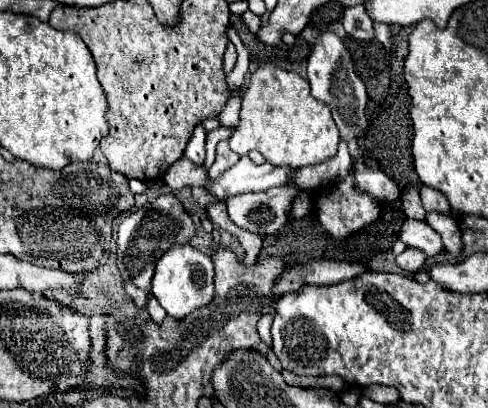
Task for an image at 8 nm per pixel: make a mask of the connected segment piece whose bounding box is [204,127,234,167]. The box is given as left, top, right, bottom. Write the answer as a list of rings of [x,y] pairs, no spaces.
[[[222,127],[222,129],[216,129],[216,131],[208,133],[208,137],[206,137],[206,161],[204,161],[204,167],[210,167],[214,163],[218,141],[230,139],[232,131],[234,131],[234,127]]]

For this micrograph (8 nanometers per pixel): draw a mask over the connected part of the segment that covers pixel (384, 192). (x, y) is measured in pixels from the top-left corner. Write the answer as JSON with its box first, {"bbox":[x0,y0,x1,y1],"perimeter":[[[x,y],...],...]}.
{"bbox":[348,139,400,203],"perimeter":[[[356,139],[350,140],[348,143],[348,149],[354,157],[354,183],[356,183],[356,189],[362,191],[362,193],[368,193],[370,197],[374,197],[378,203],[392,202],[400,197],[400,191],[396,187],[396,183],[382,171],[376,171],[376,169],[370,169],[366,165],[366,157],[364,153],[360,151]]]}

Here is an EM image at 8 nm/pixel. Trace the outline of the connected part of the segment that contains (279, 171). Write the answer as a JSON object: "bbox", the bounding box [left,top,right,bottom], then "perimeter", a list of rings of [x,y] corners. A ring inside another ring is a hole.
{"bbox":[206,157,292,199],"perimeter":[[[242,157],[232,169],[222,173],[216,181],[208,179],[206,191],[218,199],[228,199],[238,193],[266,191],[270,187],[280,187],[290,183],[292,167],[272,167],[270,163],[256,165],[250,157]]]}

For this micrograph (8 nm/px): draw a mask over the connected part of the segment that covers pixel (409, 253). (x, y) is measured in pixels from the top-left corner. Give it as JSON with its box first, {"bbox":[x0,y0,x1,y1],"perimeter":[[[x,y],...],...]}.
{"bbox":[396,247,428,271],"perimeter":[[[406,247],[406,251],[396,257],[396,263],[404,271],[418,271],[426,263],[426,259],[428,259],[428,255],[424,255],[424,251],[420,251],[416,247]]]}

